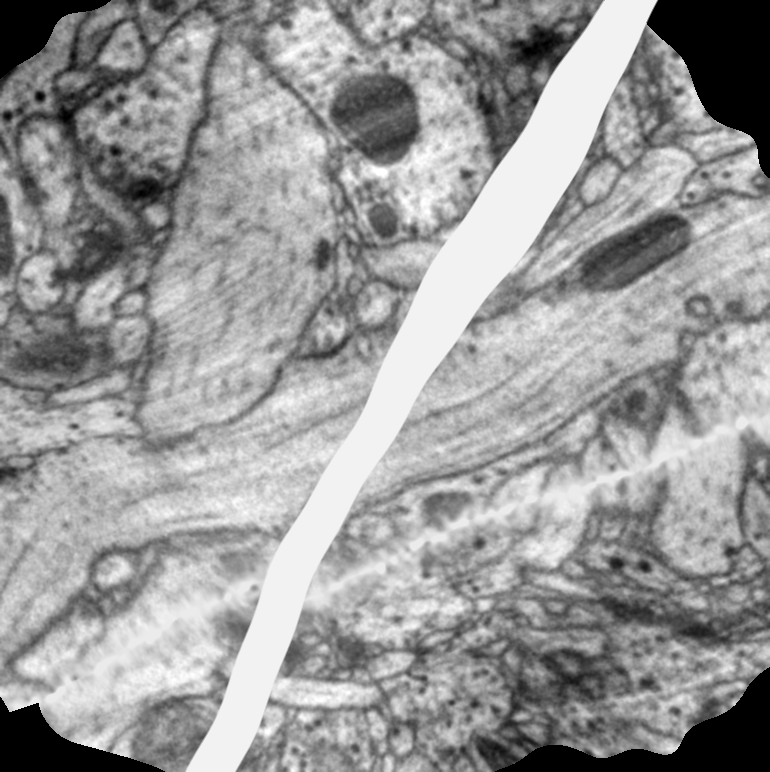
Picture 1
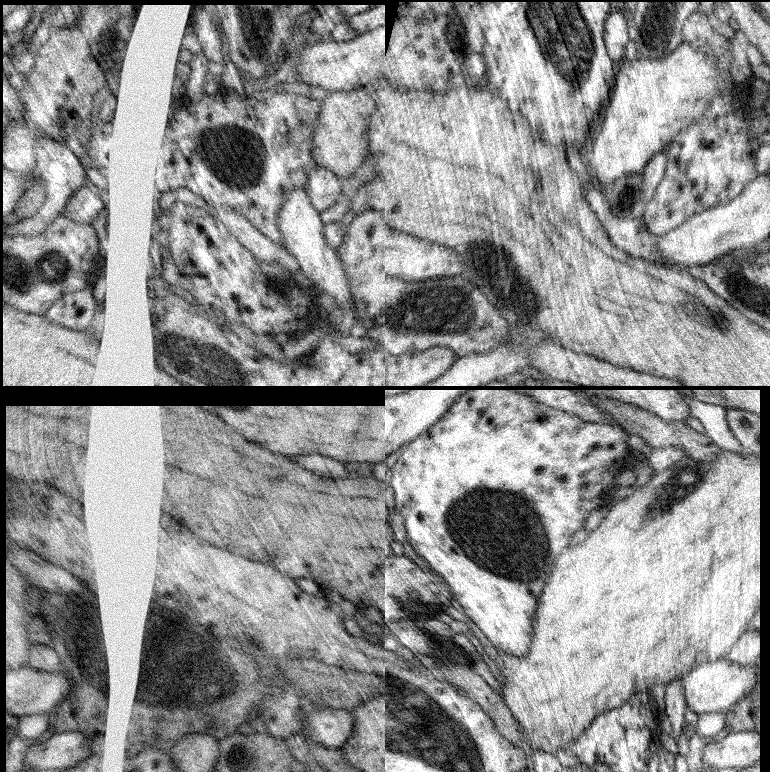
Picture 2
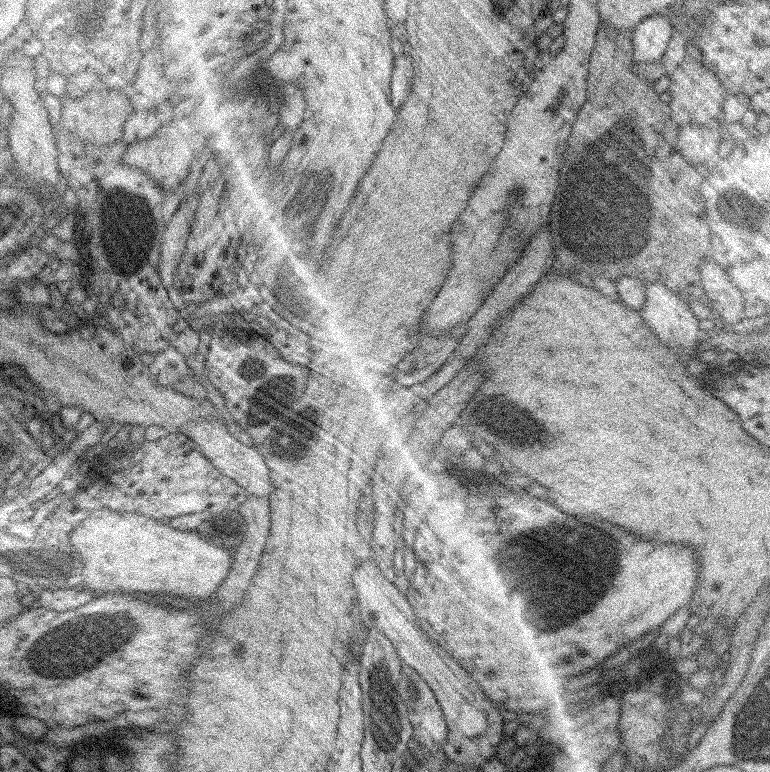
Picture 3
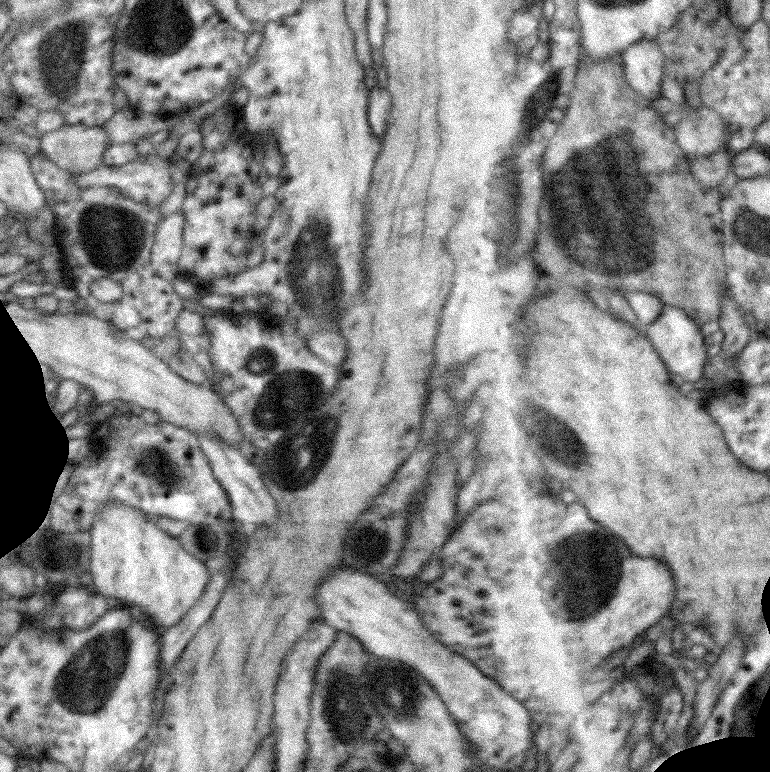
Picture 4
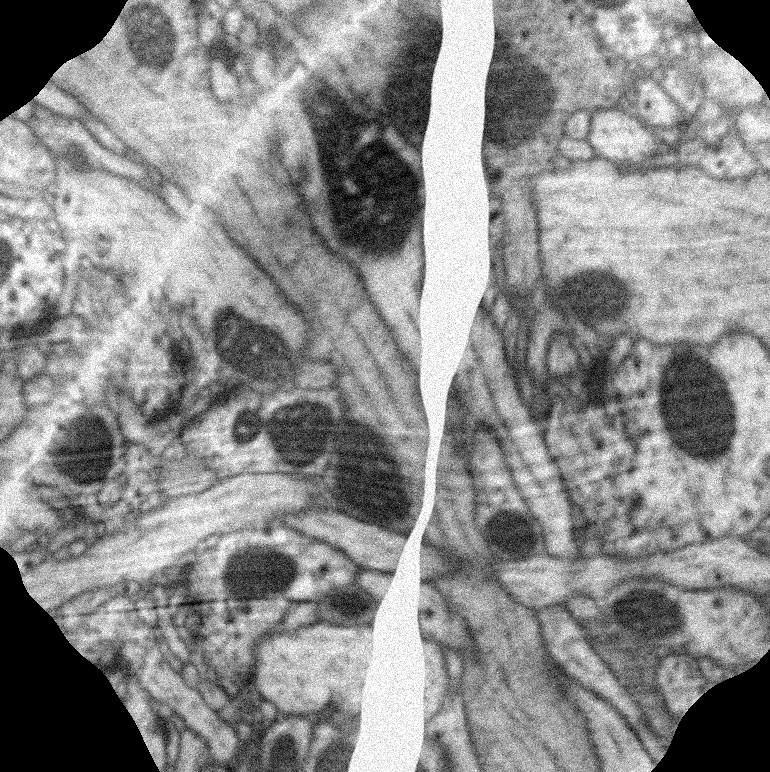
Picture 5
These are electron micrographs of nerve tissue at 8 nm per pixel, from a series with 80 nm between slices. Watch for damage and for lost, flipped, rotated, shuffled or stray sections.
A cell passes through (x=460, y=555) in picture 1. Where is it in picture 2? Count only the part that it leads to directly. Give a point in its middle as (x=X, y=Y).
(x=86, y=205)

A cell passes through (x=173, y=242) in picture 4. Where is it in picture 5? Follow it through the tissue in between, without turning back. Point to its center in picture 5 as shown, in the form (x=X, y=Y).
(x=137, y=426)

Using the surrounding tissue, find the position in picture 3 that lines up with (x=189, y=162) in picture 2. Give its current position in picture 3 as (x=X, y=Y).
(x=139, y=281)

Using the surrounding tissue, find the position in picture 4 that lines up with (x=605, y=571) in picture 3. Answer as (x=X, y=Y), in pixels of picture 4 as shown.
(x=614, y=571)

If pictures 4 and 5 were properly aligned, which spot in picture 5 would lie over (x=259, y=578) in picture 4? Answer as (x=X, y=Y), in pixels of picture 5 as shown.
(x=468, y=615)

